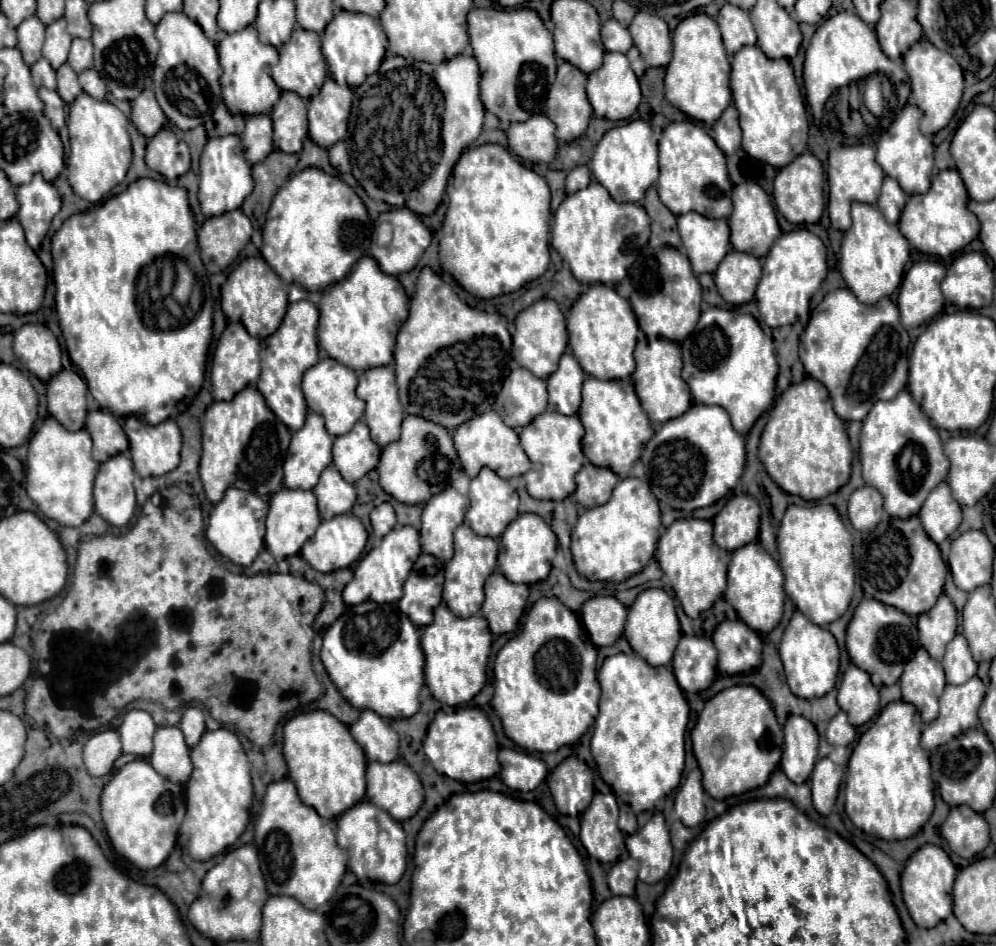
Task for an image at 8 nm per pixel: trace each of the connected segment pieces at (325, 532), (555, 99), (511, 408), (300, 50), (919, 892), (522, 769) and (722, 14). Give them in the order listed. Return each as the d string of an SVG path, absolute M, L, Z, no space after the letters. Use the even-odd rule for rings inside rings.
M337 515L329 521L323 521L317 529L317 533L313 535L313 539L309 539L309 543L305 543L305 547L301 547L301 557L315 569L321 573L329 573L335 569L343 569L343 567L351 567L363 553L367 543L367 531L363 527L363 523L351 515Z
M567 61L557 67L557 79L547 95L547 117L557 127L557 141L571 143L587 131L593 109L585 95L587 75Z
M517 367L509 373L503 383L501 395L495 399L495 411L501 419L513 427L525 427L533 417L541 415L547 409L547 391L545 379L535 377L531 371Z
M295 27L289 43L285 43L285 47L279 49L279 63L273 67L271 71L273 81L283 89L283 91L293 91L297 95L301 95L301 99L311 99L313 95L317 95L317 91L321 89L321 83L327 77L327 67L325 67L325 59L321 55L321 39L317 33L313 31L305 31L303 27Z
M937 845L919 847L907 861L901 873L901 891L903 901L919 927L935 927L939 921L945 921L951 915L951 889L957 875L957 867L949 859L949 855Z
M501 749L499 763L501 779L513 791L533 791L547 777L547 765L541 759L523 751Z
M723 5L717 17L721 35L723 35L723 45L729 55L739 51L745 45L755 45L755 29L749 19L747 11L741 11L739 7L733 5Z

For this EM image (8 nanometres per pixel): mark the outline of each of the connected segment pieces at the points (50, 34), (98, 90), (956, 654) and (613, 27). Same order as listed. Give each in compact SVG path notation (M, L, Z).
M59 19L51 25L47 25L43 57L49 59L53 69L59 69L67 61L71 41L73 41L73 37L65 31L65 19Z
M89 69L89 71L79 73L79 83L81 83L81 89L87 95L91 95L91 97L95 97L99 101L105 99L105 83L101 81L101 77L97 75L95 69Z
M961 633L953 637L941 663L947 675L947 683L951 685L965 683L965 679L971 679L973 675L977 675L977 663L973 661L967 639Z
M609 19L607 23L603 23L601 37L603 37L605 51L627 53L631 49L631 45L633 45L633 39L631 39L629 31L625 27L621 27L621 23L617 23L615 19Z

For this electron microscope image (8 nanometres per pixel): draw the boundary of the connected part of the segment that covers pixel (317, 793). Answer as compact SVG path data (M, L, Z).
M323 709L295 715L285 723L283 757L301 801L325 819L339 817L365 797L365 753L351 737L349 727Z

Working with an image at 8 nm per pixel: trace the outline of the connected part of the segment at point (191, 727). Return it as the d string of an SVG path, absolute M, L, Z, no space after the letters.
M187 707L181 721L179 721L179 729L185 735L185 741L189 747L193 747L199 737L205 733L205 721L203 721L203 711L199 707Z

